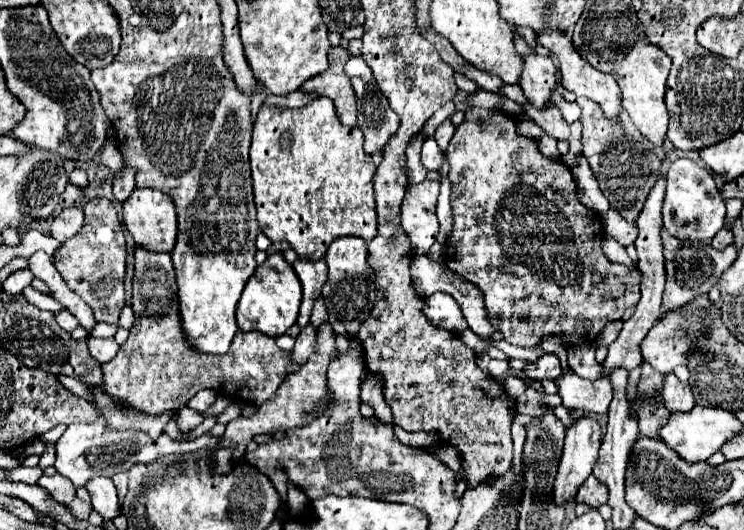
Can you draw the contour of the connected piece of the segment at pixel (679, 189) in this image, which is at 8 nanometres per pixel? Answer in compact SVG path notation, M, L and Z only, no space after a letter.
M676 159L666 173L666 183L666 199L662 207L666 231L680 241L710 243L726 223L726 205L712 175L690 159Z

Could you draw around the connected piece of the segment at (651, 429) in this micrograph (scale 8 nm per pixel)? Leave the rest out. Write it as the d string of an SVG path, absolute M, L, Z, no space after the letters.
M644 363L642 377L638 381L638 399L632 403L632 411L638 417L640 435L646 435L650 439L660 439L656 433L660 431L660 425L668 421L670 411L660 401L660 389L664 387L664 377L656 373L648 363Z

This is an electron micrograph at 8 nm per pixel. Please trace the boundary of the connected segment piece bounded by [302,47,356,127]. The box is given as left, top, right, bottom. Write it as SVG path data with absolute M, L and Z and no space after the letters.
M332 47L328 51L330 67L324 73L308 79L302 85L302 91L306 91L306 93L316 91L320 95L330 97L336 105L340 123L348 125L348 127L356 127L356 93L352 89L350 77L344 73L344 63L348 59L350 59L348 49Z

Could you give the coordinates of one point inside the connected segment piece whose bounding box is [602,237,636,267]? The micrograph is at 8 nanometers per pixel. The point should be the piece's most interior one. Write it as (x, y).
(612, 250)

